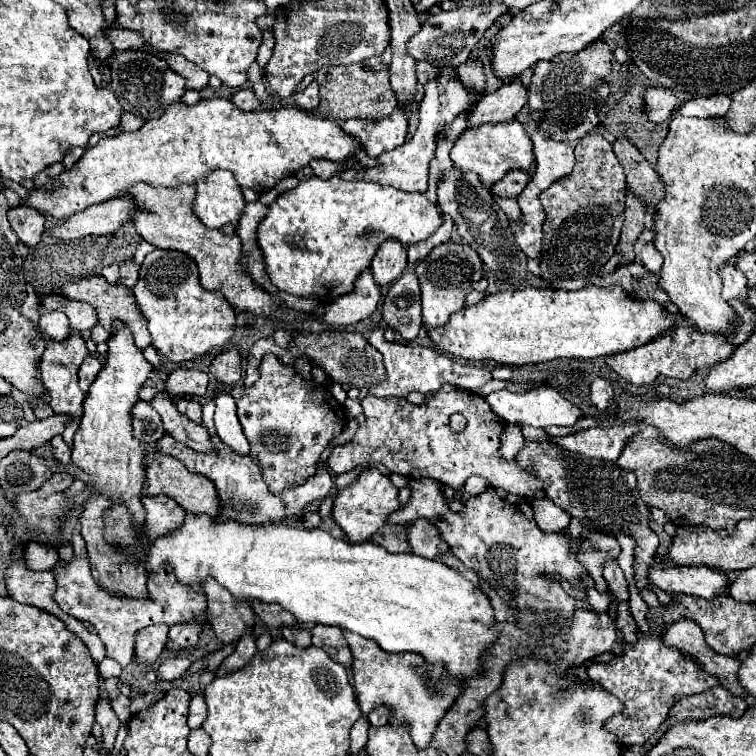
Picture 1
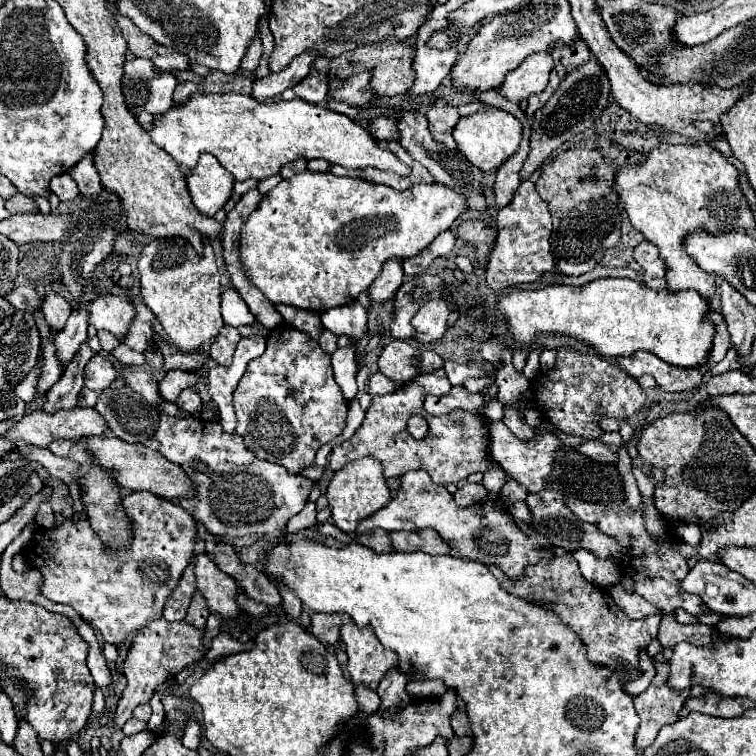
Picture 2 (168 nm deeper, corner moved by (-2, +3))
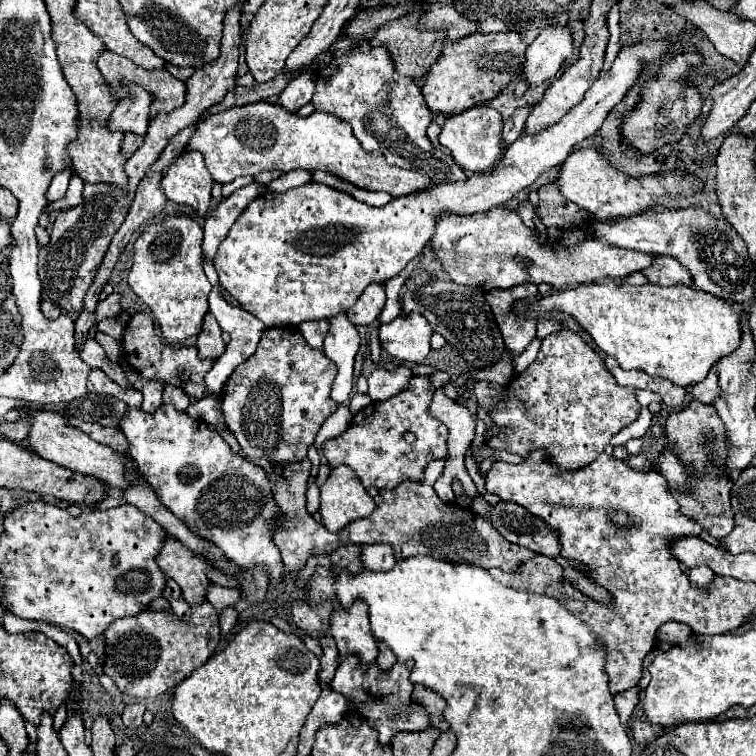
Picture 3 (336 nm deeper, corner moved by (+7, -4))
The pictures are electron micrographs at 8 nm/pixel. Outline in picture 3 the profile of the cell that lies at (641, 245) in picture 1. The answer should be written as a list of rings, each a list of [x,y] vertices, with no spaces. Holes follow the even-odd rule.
[[[656,256],[652,266],[642,270],[642,274],[646,276],[650,284],[658,284],[658,286],[674,286],[674,284],[690,286],[692,284],[690,272],[686,272],[686,268],[682,268],[682,264],[678,264],[678,260],[670,256]]]

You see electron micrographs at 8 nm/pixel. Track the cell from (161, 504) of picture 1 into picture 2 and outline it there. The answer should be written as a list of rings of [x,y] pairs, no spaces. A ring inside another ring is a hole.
[[[147,491],[125,495],[121,505],[133,525],[133,541],[125,549],[107,551],[107,545],[91,529],[89,519],[73,521],[69,517],[63,517],[61,513],[55,513],[53,529],[35,529],[33,539],[23,549],[29,565],[43,575],[41,595],[55,603],[71,605],[81,615],[81,619],[89,623],[103,637],[103,641],[111,645],[121,645],[129,633],[145,627],[145,621],[161,617],[167,597],[177,587],[183,569],[191,563],[195,543],[195,519],[183,507]]]

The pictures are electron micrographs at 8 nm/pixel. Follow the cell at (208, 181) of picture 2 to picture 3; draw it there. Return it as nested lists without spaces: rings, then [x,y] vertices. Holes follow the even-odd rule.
[[[196,150],[182,152],[162,176],[162,188],[166,196],[176,204],[194,208],[198,216],[206,216],[210,210],[212,186],[214,180],[204,164],[204,156]]]

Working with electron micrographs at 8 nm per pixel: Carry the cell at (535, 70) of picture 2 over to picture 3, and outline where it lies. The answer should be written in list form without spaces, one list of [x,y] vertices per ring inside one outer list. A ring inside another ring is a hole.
[[[544,28],[526,48],[524,80],[530,86],[548,82],[568,56],[572,56],[572,32],[568,28]]]

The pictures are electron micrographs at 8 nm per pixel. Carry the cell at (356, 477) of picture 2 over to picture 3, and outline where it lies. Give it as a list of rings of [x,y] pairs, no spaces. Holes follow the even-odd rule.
[[[348,466],[334,468],[326,484],[320,488],[322,524],[330,532],[340,532],[352,520],[370,516],[374,508],[376,504],[372,496]]]

